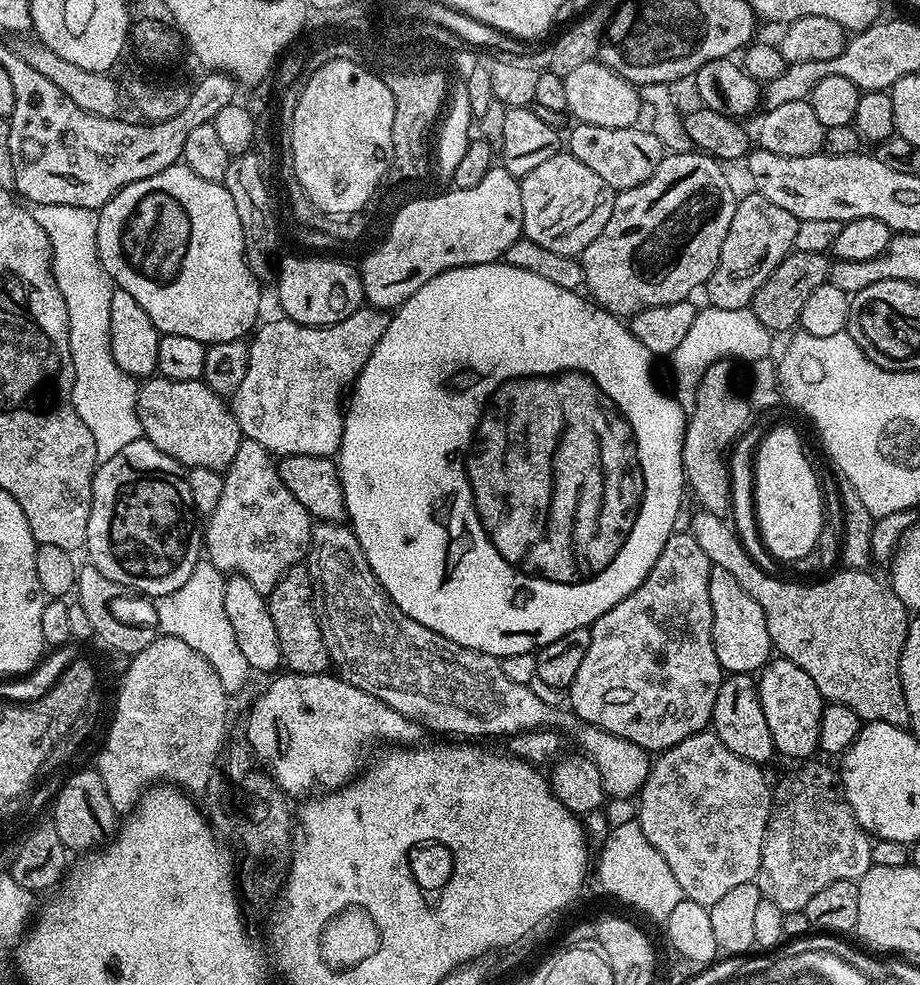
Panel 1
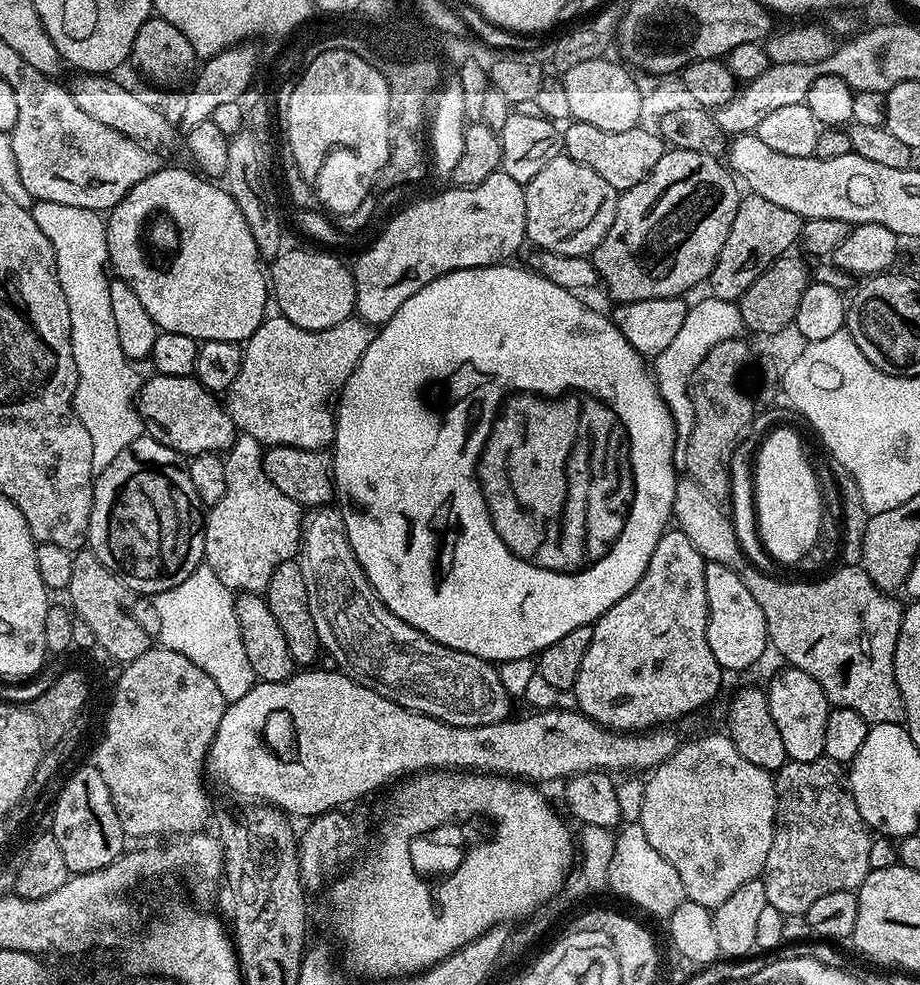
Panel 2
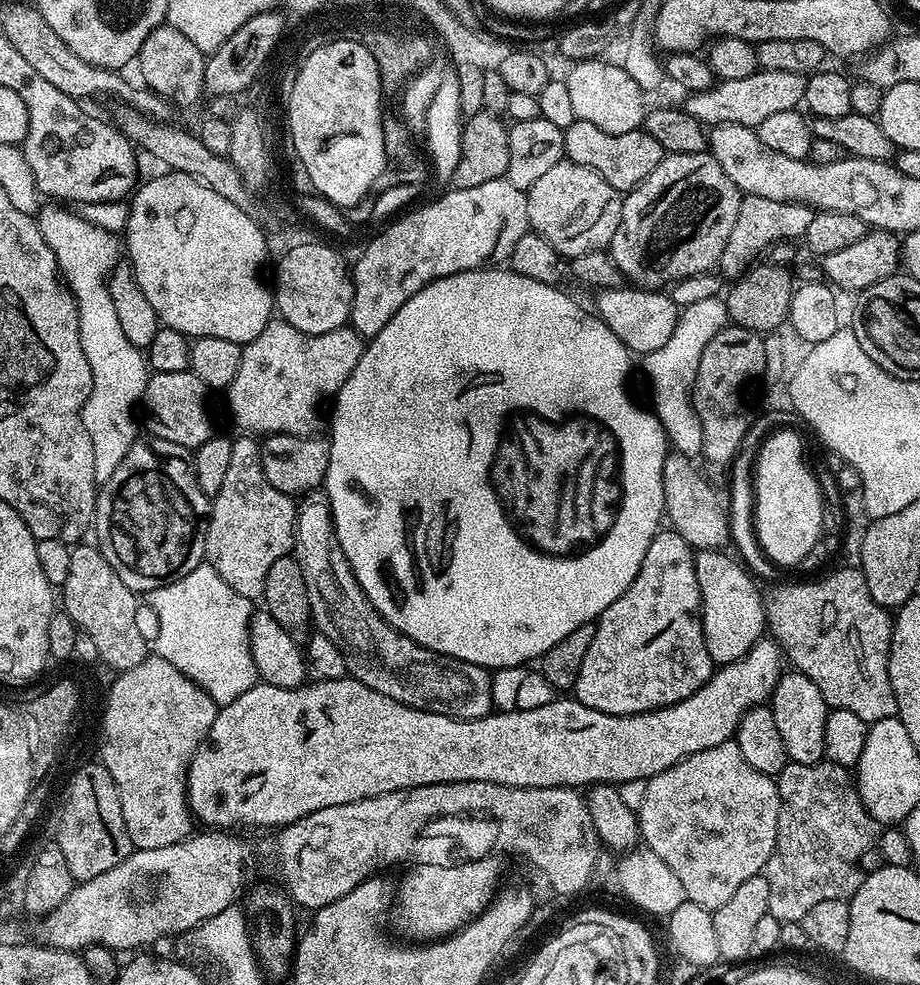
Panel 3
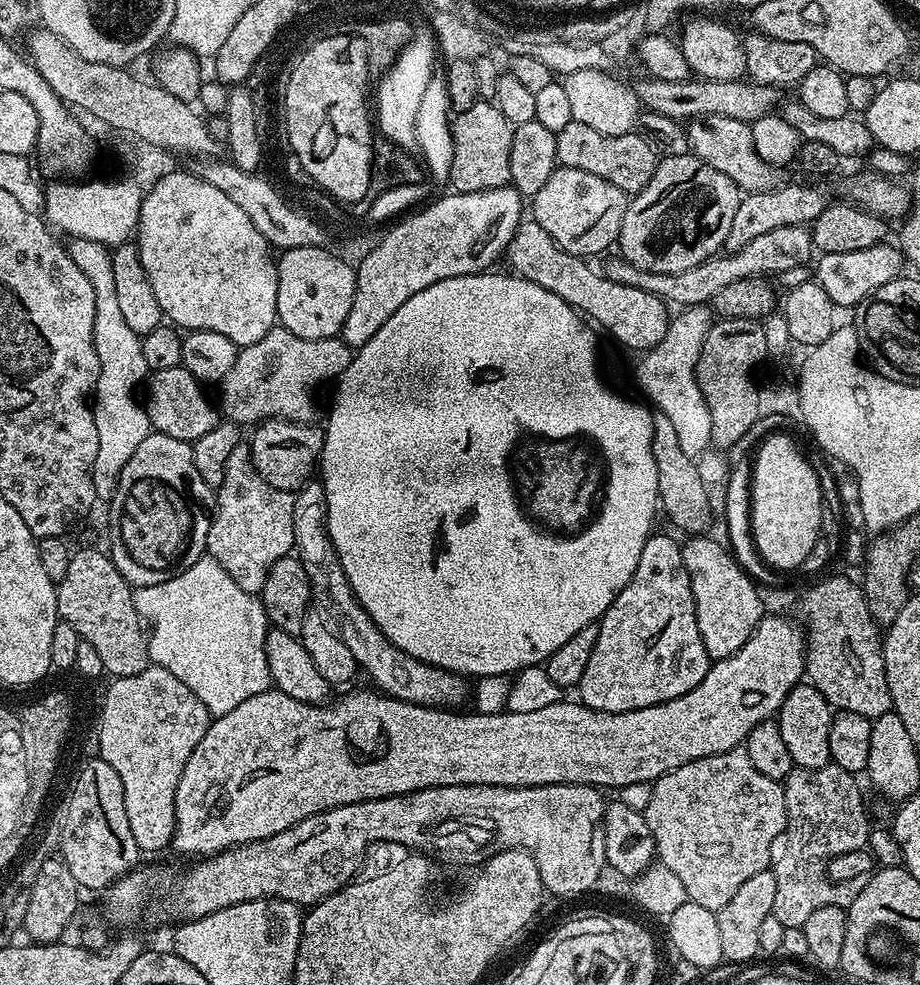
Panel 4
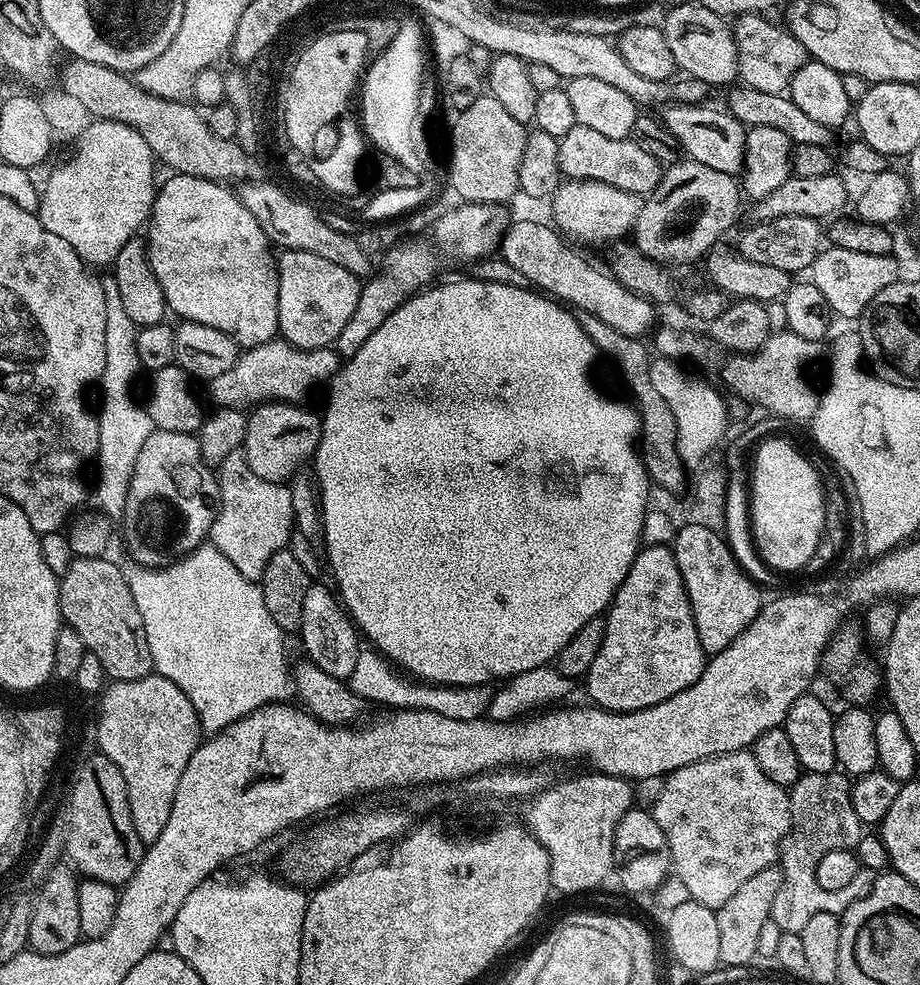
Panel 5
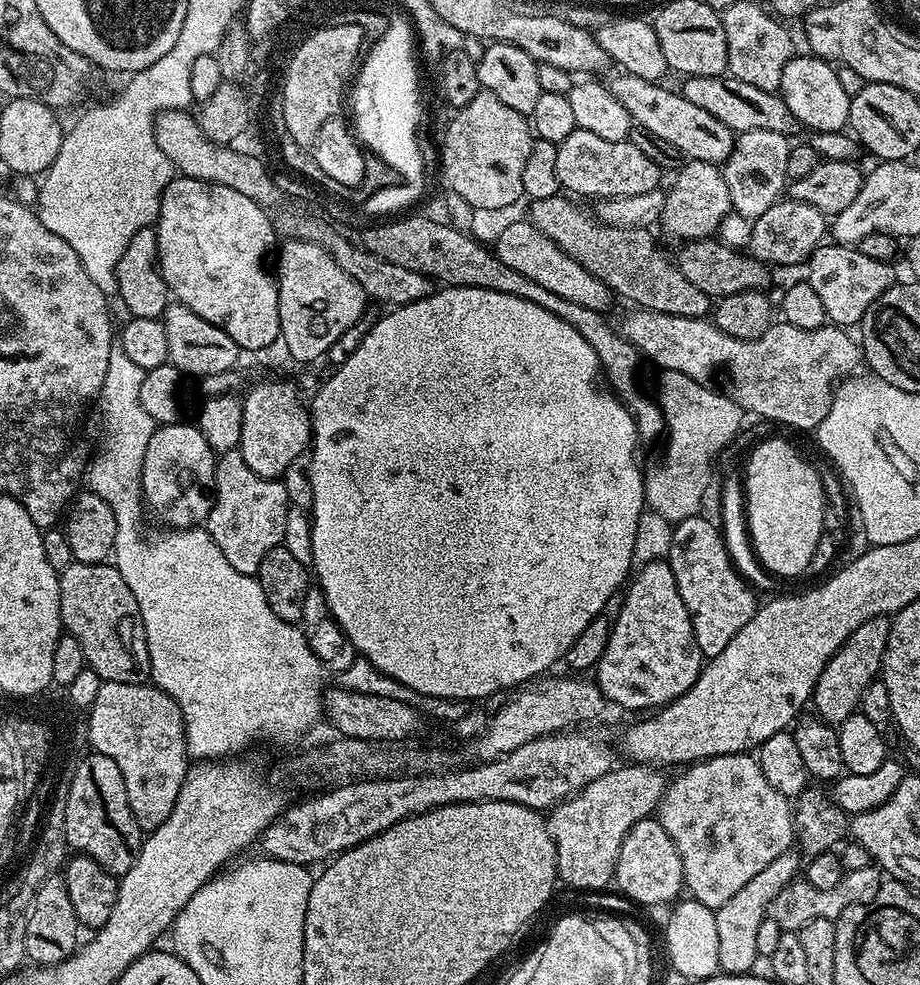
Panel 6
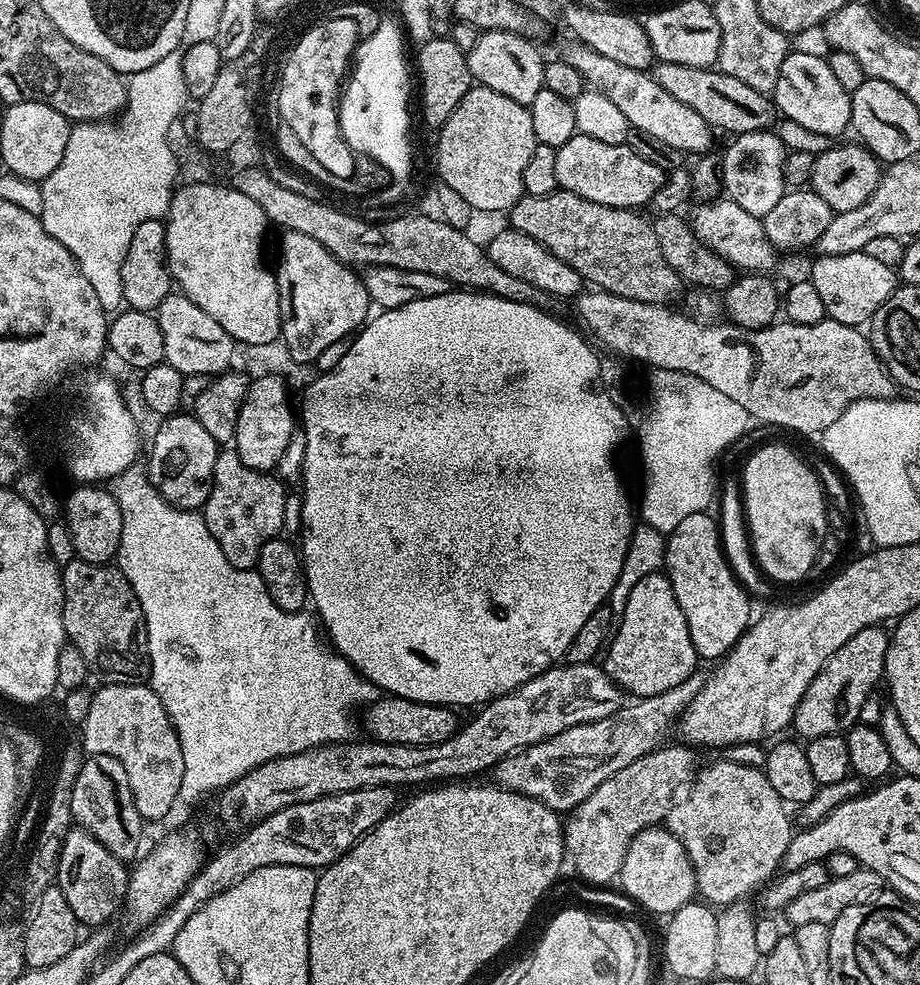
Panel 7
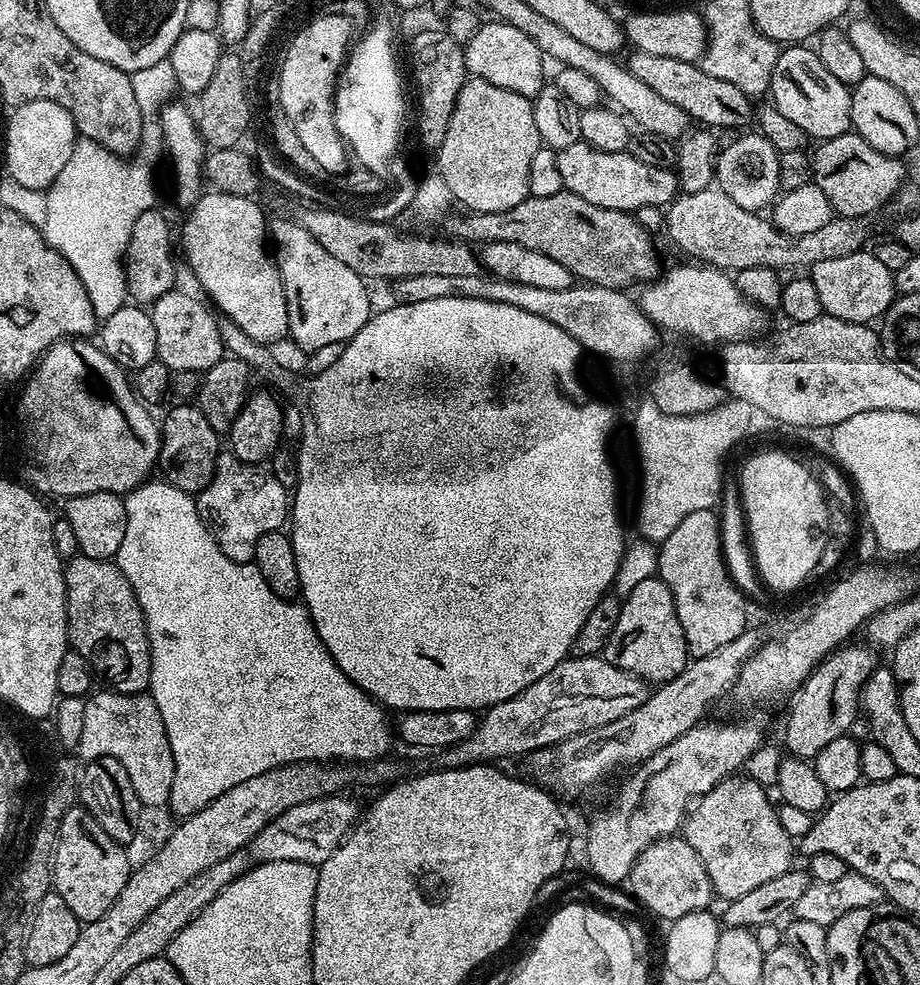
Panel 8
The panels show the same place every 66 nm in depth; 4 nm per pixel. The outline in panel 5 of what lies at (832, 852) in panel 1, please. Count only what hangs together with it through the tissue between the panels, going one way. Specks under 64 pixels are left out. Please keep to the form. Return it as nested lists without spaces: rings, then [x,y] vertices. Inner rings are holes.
[[[839,770],[831,772],[804,772],[790,785],[792,802],[792,829],[780,841],[778,867],[782,874],[782,887],[774,898],[772,920],[781,932],[799,932],[814,914],[840,916],[858,898],[872,888],[877,873],[861,870],[842,890],[822,890],[818,886],[816,867],[830,850],[855,849],[860,837],[865,835],[854,806],[851,805],[850,780]]]

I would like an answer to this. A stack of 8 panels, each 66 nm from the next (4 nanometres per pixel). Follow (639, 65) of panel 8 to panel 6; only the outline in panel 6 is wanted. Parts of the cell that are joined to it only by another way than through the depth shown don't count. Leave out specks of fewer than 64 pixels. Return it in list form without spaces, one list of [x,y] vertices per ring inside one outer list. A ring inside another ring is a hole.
[[[730,74],[723,76],[690,76],[683,81],[682,95],[686,102],[694,102],[706,114],[714,114],[718,122],[726,122],[726,126],[734,134],[750,130],[774,130],[787,137],[798,128],[794,114],[790,114],[790,106],[786,106],[783,96],[775,92],[758,90],[758,86],[750,86],[750,82],[742,82]]]

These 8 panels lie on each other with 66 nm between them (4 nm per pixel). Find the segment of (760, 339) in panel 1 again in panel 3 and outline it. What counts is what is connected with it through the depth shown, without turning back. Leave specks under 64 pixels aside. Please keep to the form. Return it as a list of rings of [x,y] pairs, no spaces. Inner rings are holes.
[[[720,296],[694,302],[694,306],[680,310],[678,326],[674,326],[674,334],[670,334],[666,346],[642,357],[644,372],[648,375],[648,388],[652,391],[651,411],[660,420],[669,445],[683,456],[696,458],[701,455],[702,422],[699,412],[692,405],[692,383],[696,381],[702,350],[706,350],[714,334],[729,327],[729,324],[728,306]]]

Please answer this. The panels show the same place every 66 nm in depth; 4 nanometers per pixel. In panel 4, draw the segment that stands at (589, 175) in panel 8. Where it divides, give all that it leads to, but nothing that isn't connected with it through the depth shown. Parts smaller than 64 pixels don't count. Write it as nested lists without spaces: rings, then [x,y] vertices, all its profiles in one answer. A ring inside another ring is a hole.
[[[572,119],[564,129],[555,133],[559,167],[586,170],[586,174],[598,174],[598,178],[606,178],[606,182],[629,194],[641,192],[646,182],[650,182],[658,163],[656,149],[636,130],[617,136],[598,134],[598,130]]]

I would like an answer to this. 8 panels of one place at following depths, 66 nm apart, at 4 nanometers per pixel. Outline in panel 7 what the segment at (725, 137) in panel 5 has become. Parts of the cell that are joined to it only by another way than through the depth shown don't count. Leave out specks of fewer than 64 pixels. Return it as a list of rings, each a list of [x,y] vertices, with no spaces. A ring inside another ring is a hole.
[[[571,43],[558,52],[559,59],[574,66],[574,70],[580,72],[585,85],[591,91],[606,94],[606,98],[610,98],[610,102],[614,102],[614,106],[618,106],[618,110],[622,110],[629,129],[659,138],[661,142],[666,142],[666,146],[674,146],[674,150],[685,154],[707,153],[704,151],[712,144],[713,128],[706,122],[706,118],[702,118],[696,111],[690,110],[690,106],[686,106],[683,102],[678,102],[678,98],[666,94],[666,90],[662,90],[662,86],[658,86],[658,82],[654,82],[651,71],[634,70],[630,66],[621,66],[619,62],[613,62],[603,54],[598,54],[593,48],[587,48],[585,44]]]

